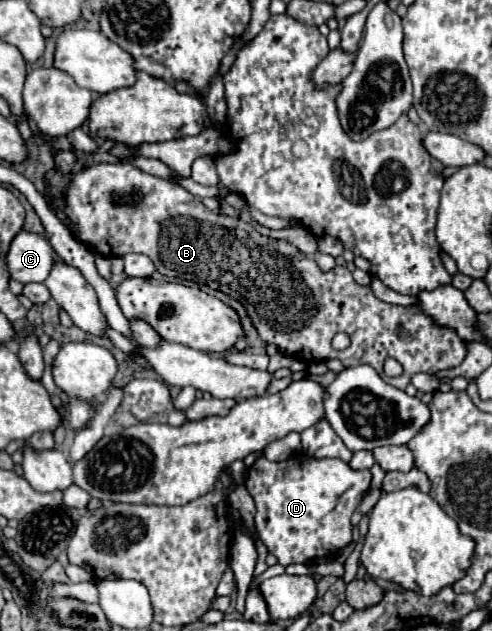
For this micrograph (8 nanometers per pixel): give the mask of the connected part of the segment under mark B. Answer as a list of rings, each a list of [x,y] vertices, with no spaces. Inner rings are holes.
[[[117,161],[117,163],[97,163],[97,165],[91,165],[91,167],[85,167],[85,169],[81,169],[79,173],[73,175],[73,179],[61,189],[59,195],[55,195],[55,197],[51,199],[51,203],[53,203],[55,209],[61,209],[61,211],[71,219],[73,227],[69,227],[69,229],[71,229],[71,231],[79,237],[79,241],[85,243],[91,251],[95,251],[95,253],[99,253],[99,255],[103,255],[103,257],[123,257],[123,255],[127,255],[127,253],[143,253],[143,255],[151,257],[153,263],[155,263],[155,267],[157,267],[157,271],[159,271],[161,275],[169,277],[169,279],[181,279],[181,281],[193,281],[193,283],[199,283],[199,281],[201,281],[203,285],[207,285],[207,287],[211,287],[211,289],[219,289],[219,291],[227,293],[229,297],[233,297],[235,301],[239,301],[239,303],[245,307],[245,311],[247,311],[247,315],[249,315],[253,327],[257,329],[261,341],[277,345],[279,351],[281,351],[283,355],[287,355],[287,357],[301,359],[301,361],[305,361],[305,363],[319,363],[319,361],[327,361],[327,359],[339,359],[345,367],[355,367],[355,365],[365,365],[365,363],[367,363],[367,365],[371,365],[371,367],[383,377],[383,381],[387,381],[389,385],[393,385],[393,387],[397,387],[397,389],[405,389],[405,387],[409,385],[411,375],[415,375],[415,373],[435,373],[435,371],[441,371],[441,369],[453,369],[453,367],[459,367],[459,365],[465,361],[465,357],[467,357],[467,343],[465,343],[463,339],[459,339],[455,331],[445,329],[445,327],[437,327],[437,325],[431,321],[431,317],[427,317],[417,305],[409,305],[409,307],[387,305],[385,301],[379,301],[379,299],[371,293],[371,287],[363,287],[363,285],[355,283],[355,279],[353,279],[353,275],[351,275],[351,271],[349,271],[347,267],[335,265],[331,271],[323,273],[323,271],[317,267],[317,263],[315,263],[311,257],[305,257],[295,245],[291,245],[291,243],[287,243],[287,241],[277,241],[277,239],[267,237],[267,235],[261,235],[251,223],[241,221],[237,215],[229,217],[229,215],[223,215],[223,213],[215,213],[215,211],[207,209],[207,207],[201,203],[199,197],[191,195],[191,193],[185,191],[181,185],[171,183],[171,181],[167,181],[167,179],[153,177],[153,175],[149,175],[149,173],[145,173],[145,171],[137,169],[137,167],[133,167],[131,163]],[[337,333],[347,333],[347,335],[351,337],[351,345],[349,345],[345,351],[335,351],[335,349],[331,347],[331,339],[333,339]],[[387,357],[393,357],[393,359],[397,359],[397,361],[401,363],[401,367],[403,367],[403,375],[401,375],[401,377],[387,377],[387,375],[385,375],[383,363],[385,363]]]

